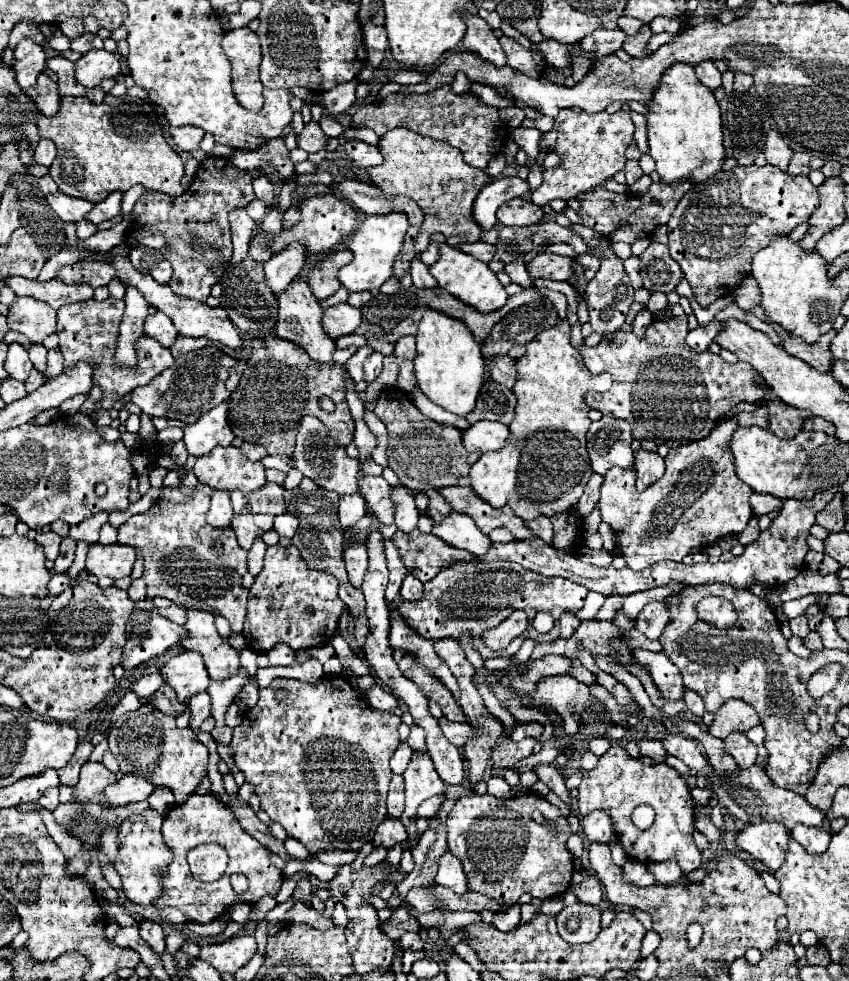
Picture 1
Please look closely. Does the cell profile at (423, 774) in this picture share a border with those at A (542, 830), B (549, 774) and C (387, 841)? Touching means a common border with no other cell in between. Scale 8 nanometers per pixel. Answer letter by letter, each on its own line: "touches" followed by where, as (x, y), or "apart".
A: touches (465, 795)
B: apart
C: touches (404, 827)

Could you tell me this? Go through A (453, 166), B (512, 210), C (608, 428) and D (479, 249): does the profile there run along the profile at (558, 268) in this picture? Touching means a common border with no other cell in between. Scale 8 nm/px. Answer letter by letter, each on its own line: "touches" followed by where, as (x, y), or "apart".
A: apart
B: apart
C: apart
D: apart

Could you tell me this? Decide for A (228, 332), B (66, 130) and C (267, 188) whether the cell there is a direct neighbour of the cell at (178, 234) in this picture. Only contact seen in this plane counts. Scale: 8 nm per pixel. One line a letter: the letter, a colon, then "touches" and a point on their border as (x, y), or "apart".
A: touches (176, 293)
B: touches (165, 193)
C: touches (252, 184)

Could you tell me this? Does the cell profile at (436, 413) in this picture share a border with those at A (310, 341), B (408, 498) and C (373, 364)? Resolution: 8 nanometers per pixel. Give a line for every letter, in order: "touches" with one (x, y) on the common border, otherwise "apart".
A: apart
B: apart
C: apart

